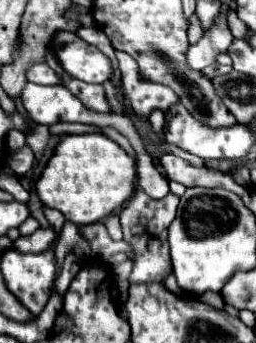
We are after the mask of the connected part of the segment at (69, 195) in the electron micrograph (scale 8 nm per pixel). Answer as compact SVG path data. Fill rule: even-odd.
M82 133L82 135L66 135L54 155L50 157L42 177L36 183L36 191L40 201L46 207L58 209L68 221L76 225L90 225L98 223L100 219L108 217L114 209L118 209L124 201L128 201L136 191L136 159L128 155L118 143L100 135L100 133Z

